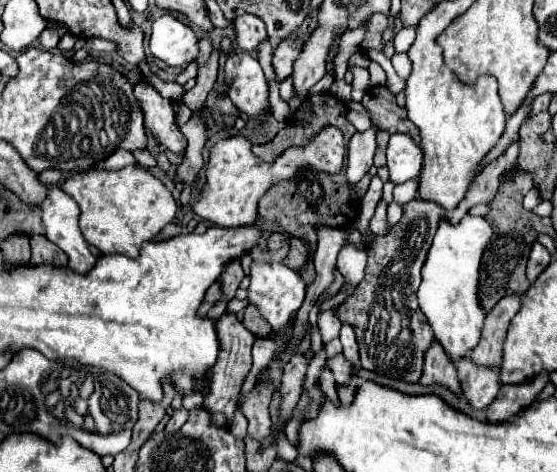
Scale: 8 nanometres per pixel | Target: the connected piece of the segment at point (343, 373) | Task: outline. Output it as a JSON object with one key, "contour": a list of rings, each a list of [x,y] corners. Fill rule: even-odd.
{"contour":[[[342,353],[336,355],[336,357],[330,357],[326,365],[332,371],[332,375],[336,379],[336,385],[346,385],[350,381],[350,377],[356,373],[354,363],[348,363],[348,359],[344,359]]]}

